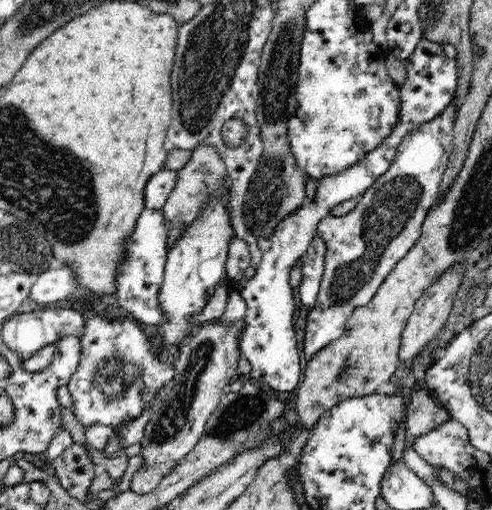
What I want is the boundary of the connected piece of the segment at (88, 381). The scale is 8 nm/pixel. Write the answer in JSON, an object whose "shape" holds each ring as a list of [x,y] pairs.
{"shape":[[[90,318],[85,320],[86,329],[81,336],[82,360],[78,372],[69,380],[67,387],[74,401],[73,413],[82,427],[92,422],[118,427],[122,420],[142,414],[146,404],[166,382],[172,382],[175,369],[161,356],[157,356],[155,333],[132,318],[126,322]]]}

